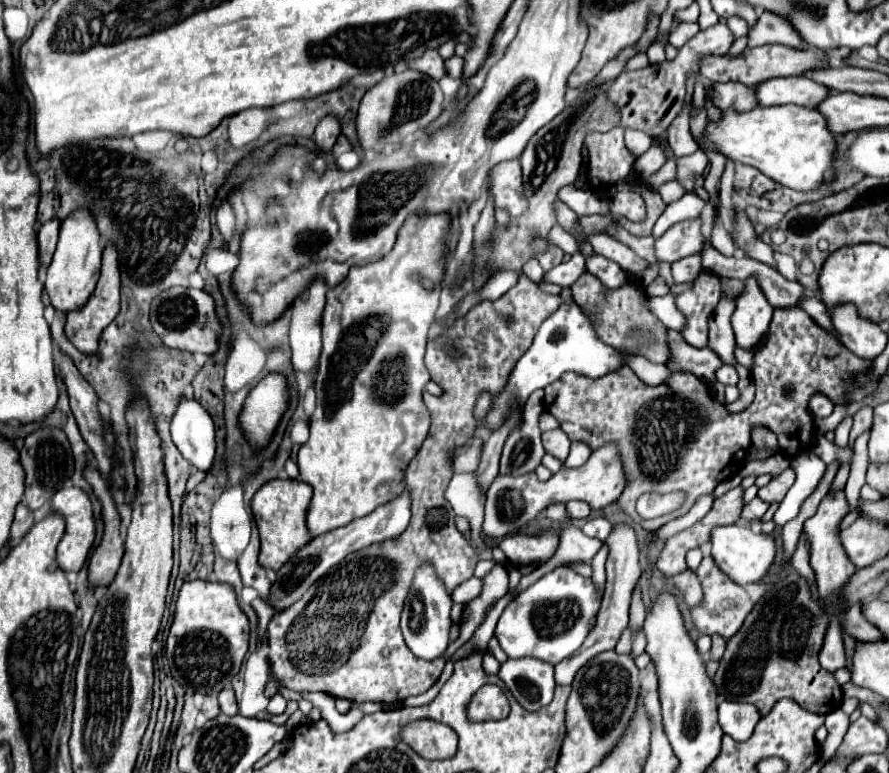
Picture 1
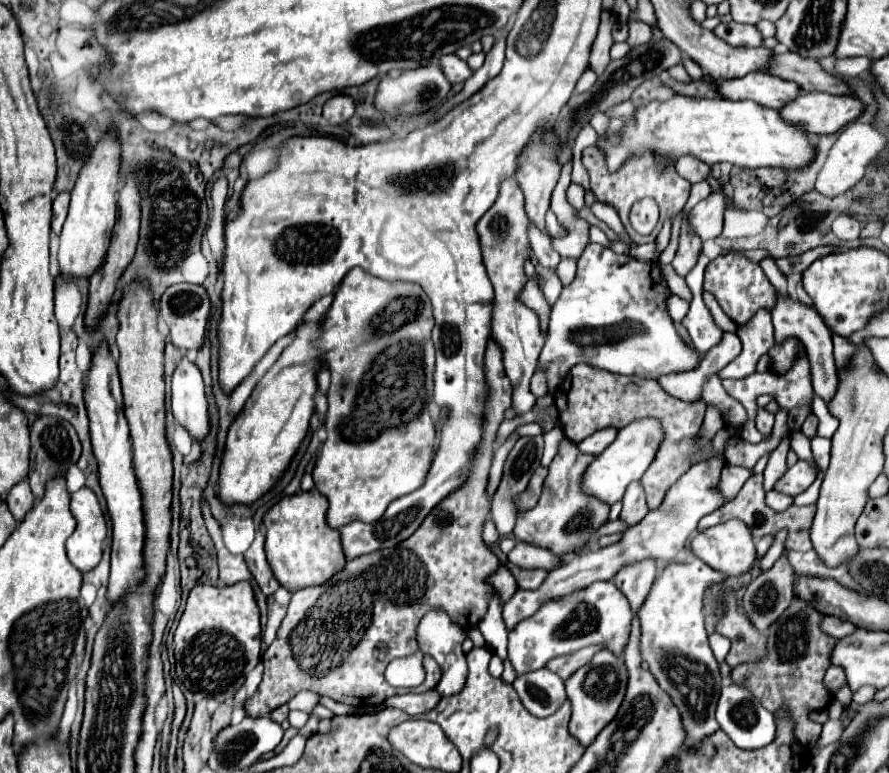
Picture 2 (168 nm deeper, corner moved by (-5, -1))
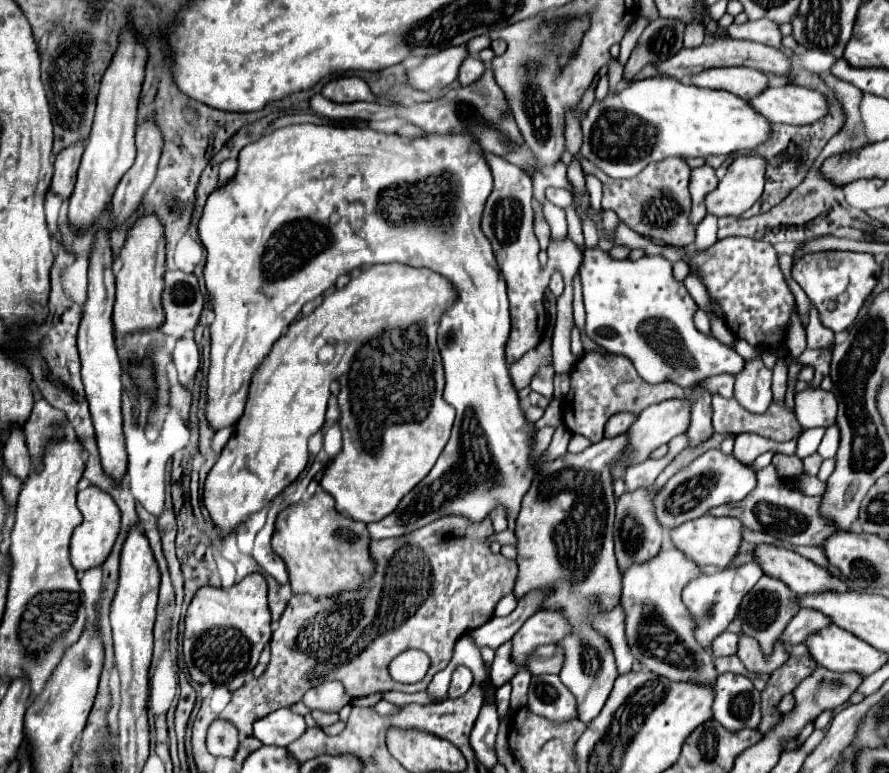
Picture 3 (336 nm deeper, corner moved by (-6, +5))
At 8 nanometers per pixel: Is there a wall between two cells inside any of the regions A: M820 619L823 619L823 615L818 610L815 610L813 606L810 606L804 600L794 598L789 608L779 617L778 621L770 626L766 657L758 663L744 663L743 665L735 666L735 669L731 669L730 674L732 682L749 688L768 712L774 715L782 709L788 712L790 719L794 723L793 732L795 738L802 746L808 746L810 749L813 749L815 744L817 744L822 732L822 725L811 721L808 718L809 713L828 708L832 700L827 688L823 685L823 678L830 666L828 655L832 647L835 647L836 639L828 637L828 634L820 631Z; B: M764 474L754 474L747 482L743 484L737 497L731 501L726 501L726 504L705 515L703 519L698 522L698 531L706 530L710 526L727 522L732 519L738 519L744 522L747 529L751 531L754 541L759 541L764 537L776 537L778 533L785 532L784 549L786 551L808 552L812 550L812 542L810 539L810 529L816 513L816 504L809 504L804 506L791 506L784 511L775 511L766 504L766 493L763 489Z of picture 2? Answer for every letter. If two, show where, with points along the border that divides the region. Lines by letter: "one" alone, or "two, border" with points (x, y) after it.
A: one
B: one

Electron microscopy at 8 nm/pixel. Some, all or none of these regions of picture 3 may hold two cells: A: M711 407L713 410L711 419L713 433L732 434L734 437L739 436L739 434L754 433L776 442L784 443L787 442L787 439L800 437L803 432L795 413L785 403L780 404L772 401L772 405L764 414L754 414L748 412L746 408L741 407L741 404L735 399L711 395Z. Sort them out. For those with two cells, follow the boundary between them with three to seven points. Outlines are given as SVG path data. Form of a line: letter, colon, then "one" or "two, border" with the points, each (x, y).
A: one

